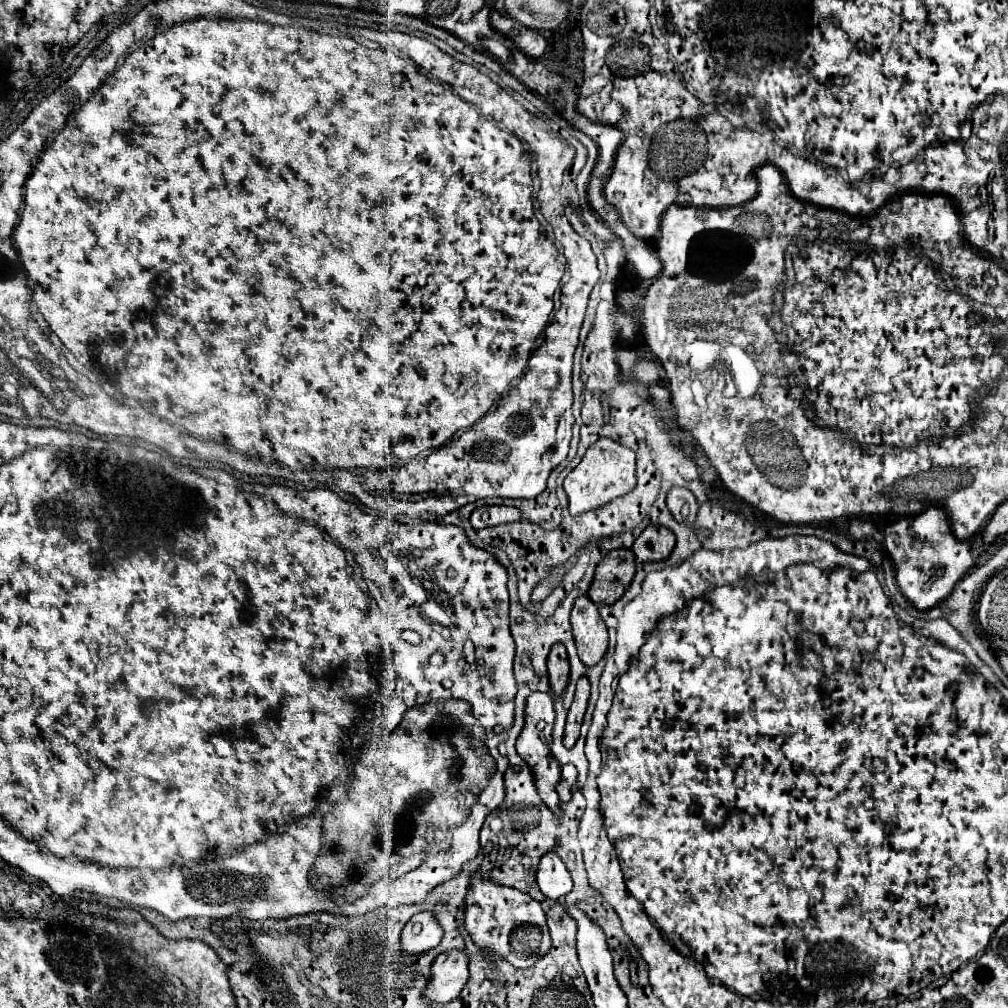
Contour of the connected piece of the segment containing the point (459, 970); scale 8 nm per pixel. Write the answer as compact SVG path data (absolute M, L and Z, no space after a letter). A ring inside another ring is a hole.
M457 949L445 951L433 961L431 977L421 995L429 1005L441 1007L443 1003L457 999L467 979L469 979L467 955Z

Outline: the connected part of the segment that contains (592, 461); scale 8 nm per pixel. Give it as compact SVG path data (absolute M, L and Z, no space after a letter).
M609 437L597 439L587 449L581 463L563 481L563 489L569 497L569 513L571 515L579 515L579 513L585 513L585 511L599 509L599 507L607 505L609 501L633 491L635 485L637 485L635 453L629 447L617 443Z

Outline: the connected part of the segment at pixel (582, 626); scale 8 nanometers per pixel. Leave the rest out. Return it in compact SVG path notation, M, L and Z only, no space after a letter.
M587 595L575 599L571 611L571 629L579 659L585 667L595 667L607 651L607 627L597 611L597 605Z

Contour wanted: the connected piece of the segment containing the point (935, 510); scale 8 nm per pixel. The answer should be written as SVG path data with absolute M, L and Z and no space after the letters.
M927 507L925 511L903 517L885 529L885 547L895 565L895 579L899 591L917 607L931 609L943 601L955 583L965 575L965 569L973 567L973 561L965 561L969 541L959 541L951 535L947 515L939 507Z

